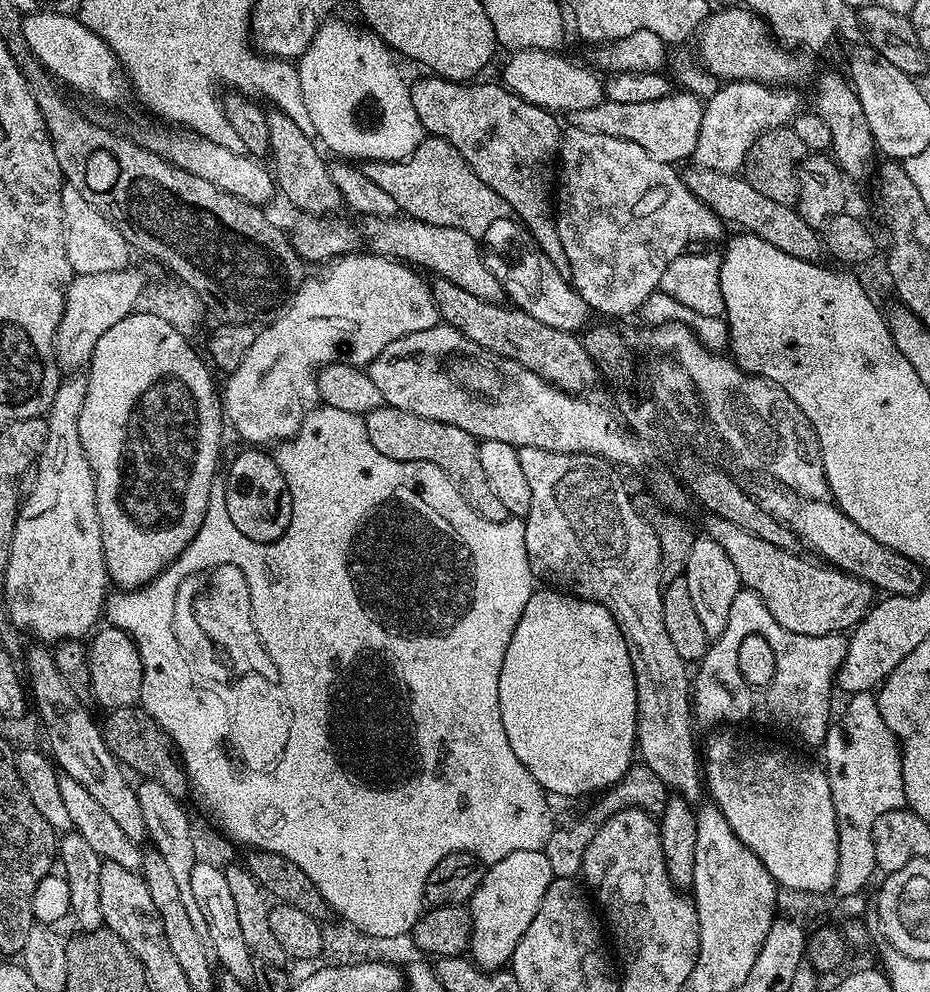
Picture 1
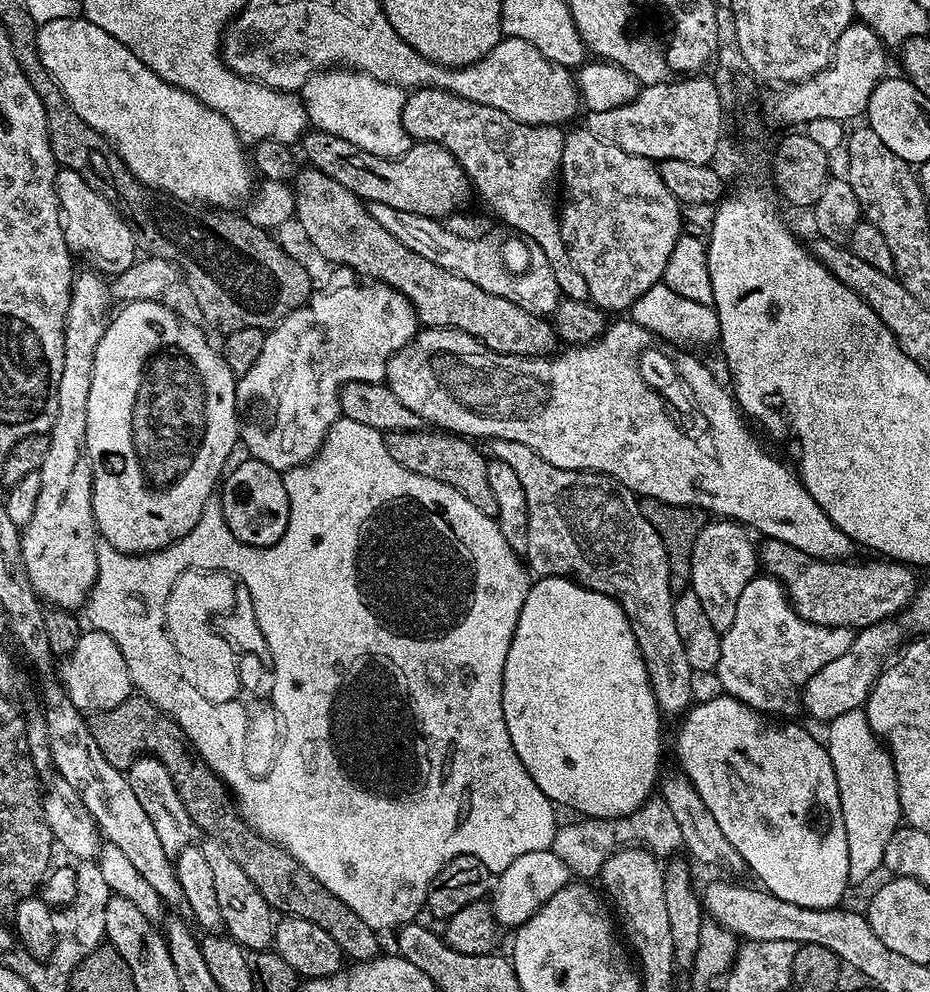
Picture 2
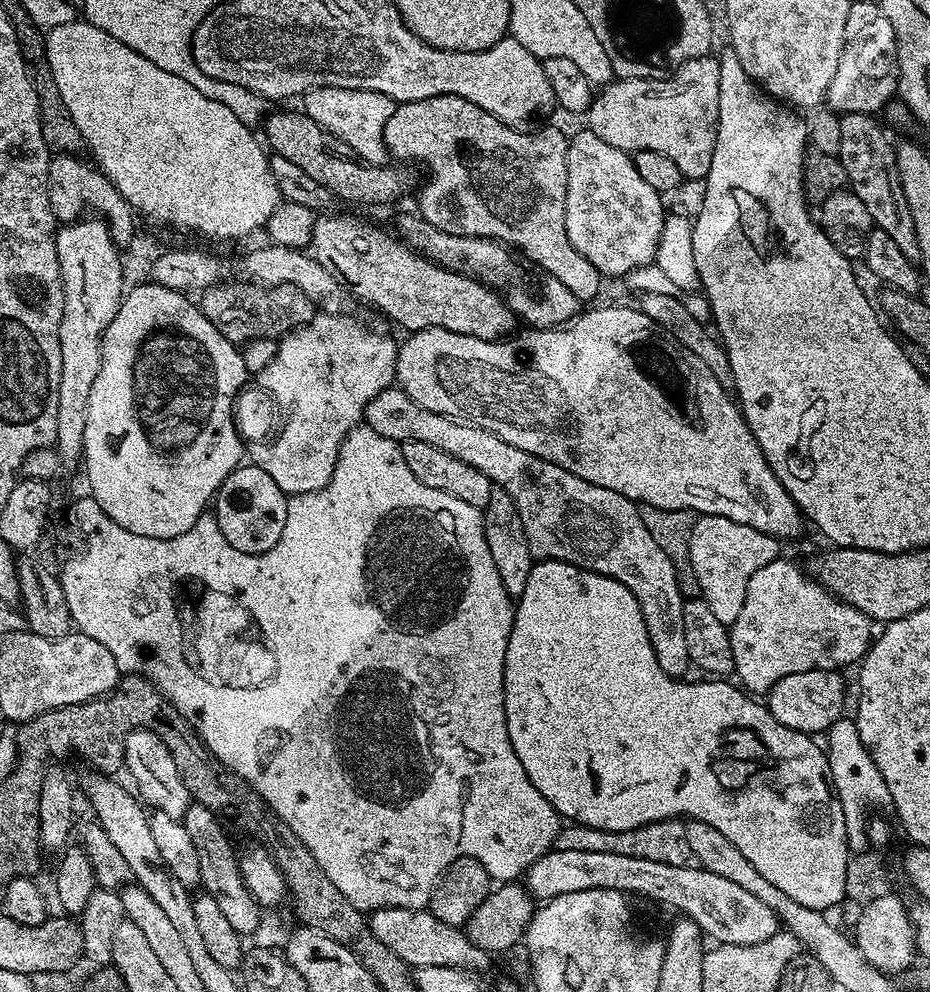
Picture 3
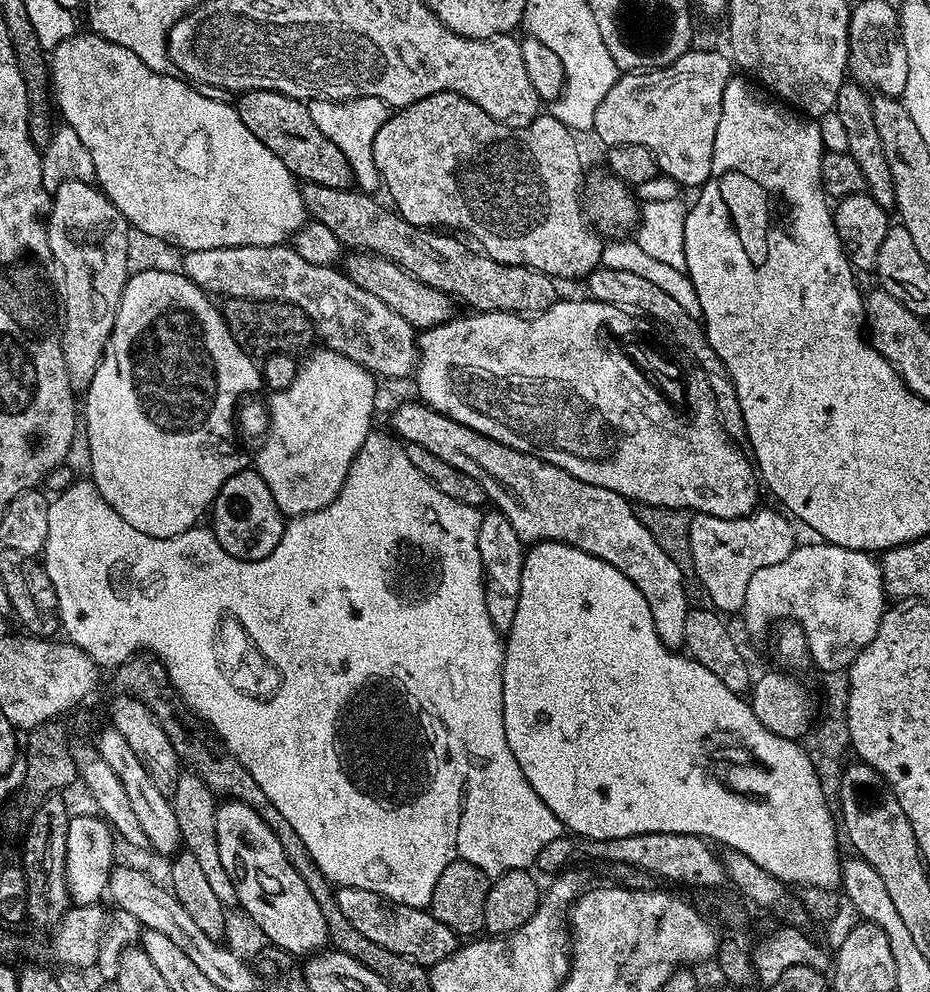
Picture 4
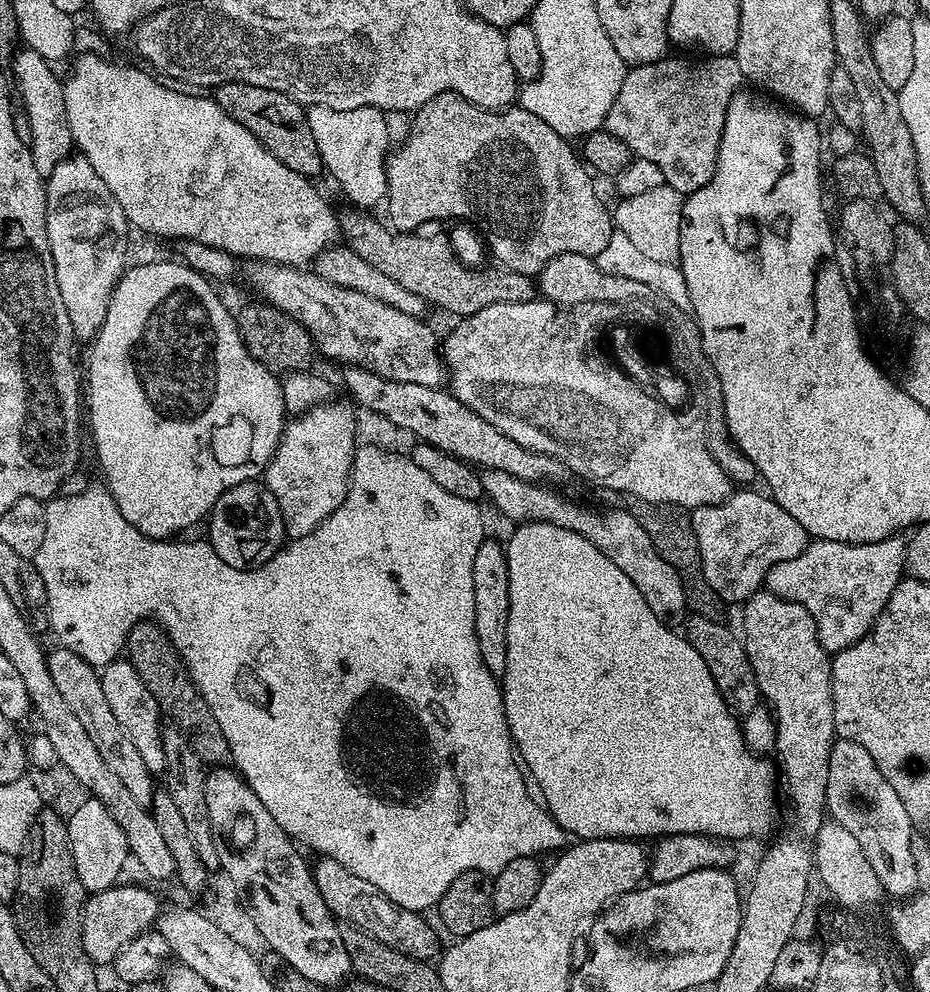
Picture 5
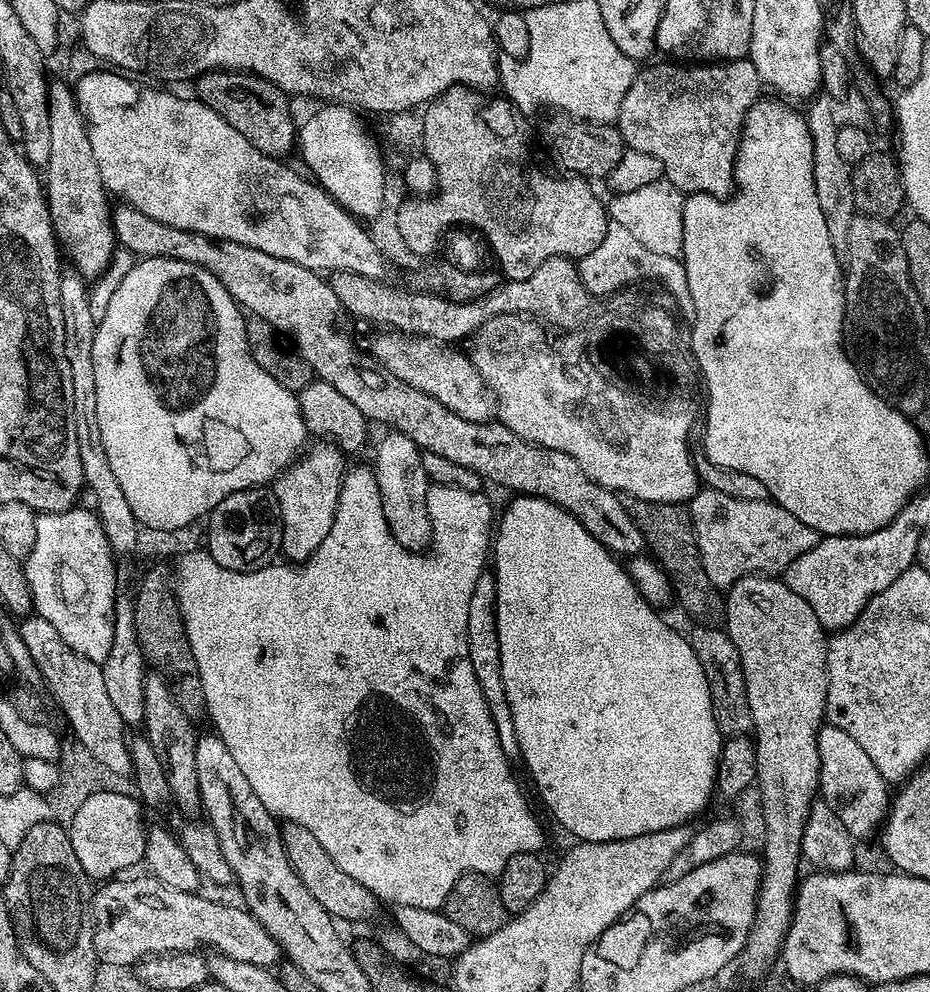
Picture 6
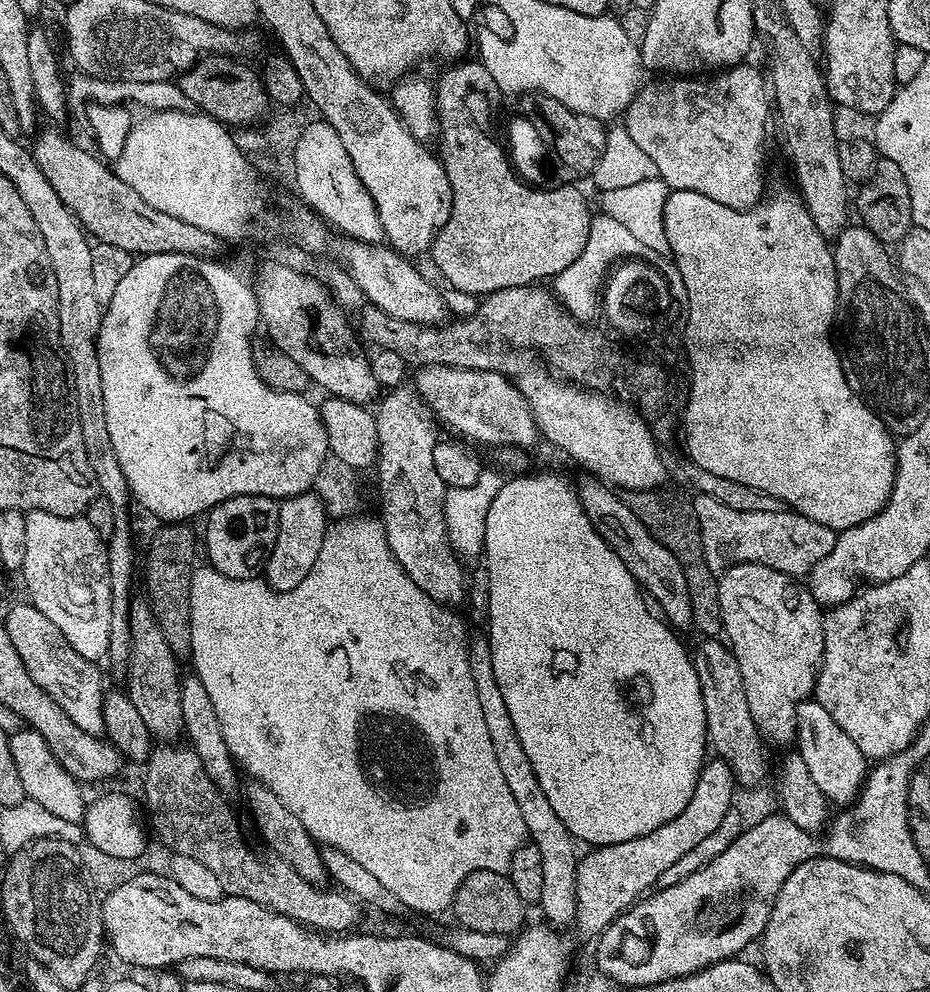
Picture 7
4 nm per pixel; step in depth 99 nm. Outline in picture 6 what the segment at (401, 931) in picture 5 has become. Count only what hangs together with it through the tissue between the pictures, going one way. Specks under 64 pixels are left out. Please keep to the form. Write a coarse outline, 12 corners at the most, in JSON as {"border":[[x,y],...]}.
{"border":[[306,826],[280,834],[290,866],[333,918],[367,922],[376,895]]}

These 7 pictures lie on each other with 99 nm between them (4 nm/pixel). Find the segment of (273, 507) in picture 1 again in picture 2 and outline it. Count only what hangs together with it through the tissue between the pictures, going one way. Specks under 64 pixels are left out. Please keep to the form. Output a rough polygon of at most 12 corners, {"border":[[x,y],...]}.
{"border":[[251,458],[223,477],[226,526],[269,548],[288,525],[283,475]]}

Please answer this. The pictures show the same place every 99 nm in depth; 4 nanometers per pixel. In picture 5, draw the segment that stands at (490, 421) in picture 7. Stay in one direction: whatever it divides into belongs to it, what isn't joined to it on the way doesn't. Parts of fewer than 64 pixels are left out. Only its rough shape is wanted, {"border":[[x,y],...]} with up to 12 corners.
{"border":[[249,260],[257,297],[294,318],[319,355],[394,382],[441,387],[442,344],[423,319]]}

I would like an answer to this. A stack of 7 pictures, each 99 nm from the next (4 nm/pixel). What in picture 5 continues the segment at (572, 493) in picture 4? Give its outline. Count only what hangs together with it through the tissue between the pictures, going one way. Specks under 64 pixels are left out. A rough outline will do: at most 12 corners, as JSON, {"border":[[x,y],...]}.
{"border":[[481,471],[511,522],[594,542],[660,620],[685,615],[680,576],[623,507],[595,512],[555,487]]}

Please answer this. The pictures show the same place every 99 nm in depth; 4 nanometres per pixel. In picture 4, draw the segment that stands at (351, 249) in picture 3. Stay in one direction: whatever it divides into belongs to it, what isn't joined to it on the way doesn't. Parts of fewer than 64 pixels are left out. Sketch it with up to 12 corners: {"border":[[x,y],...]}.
{"border":[[359,250],[347,276],[412,328],[457,315],[453,297]]}

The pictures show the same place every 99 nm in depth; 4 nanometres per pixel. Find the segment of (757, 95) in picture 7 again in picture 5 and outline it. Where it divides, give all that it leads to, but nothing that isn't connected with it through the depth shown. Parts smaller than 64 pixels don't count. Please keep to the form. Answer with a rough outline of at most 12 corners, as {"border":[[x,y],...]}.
{"border":[[735,55],[629,67],[607,131],[664,183],[716,173]]}

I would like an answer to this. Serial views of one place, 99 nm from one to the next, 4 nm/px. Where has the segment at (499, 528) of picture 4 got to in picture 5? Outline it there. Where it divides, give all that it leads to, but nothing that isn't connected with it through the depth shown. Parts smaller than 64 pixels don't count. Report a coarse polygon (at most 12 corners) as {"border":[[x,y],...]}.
{"border":[[505,545],[474,554],[474,634],[486,670],[506,670]]}

